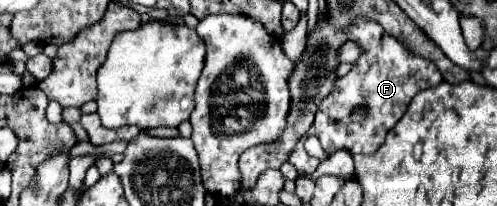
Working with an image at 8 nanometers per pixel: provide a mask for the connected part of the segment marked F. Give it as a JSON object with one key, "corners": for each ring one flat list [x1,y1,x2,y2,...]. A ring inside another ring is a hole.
{"corners":[[353,20,349,40,359,42,365,52,355,62,355,68,337,80,337,90,321,100,315,122,305,138,317,136,327,154,341,148,349,148,353,154,373,154,385,142,387,132,407,112,413,96,425,88,437,86,443,78,431,60,413,54,399,40,383,32,377,22]]}

